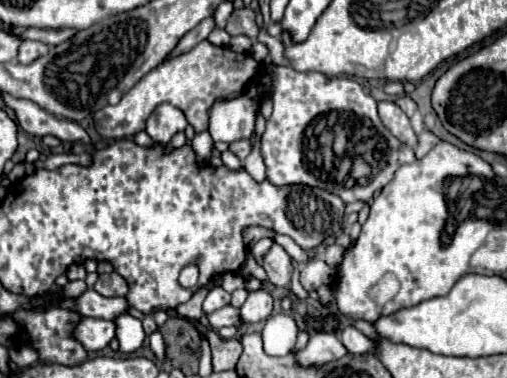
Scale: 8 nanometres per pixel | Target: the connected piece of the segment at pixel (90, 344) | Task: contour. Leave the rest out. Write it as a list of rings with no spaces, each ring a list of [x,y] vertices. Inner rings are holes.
[[[81,318],[75,326],[71,336],[83,344],[85,350],[101,350],[111,342],[115,336],[115,324],[101,318]]]

